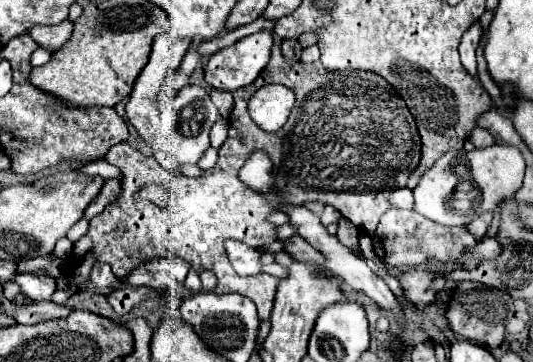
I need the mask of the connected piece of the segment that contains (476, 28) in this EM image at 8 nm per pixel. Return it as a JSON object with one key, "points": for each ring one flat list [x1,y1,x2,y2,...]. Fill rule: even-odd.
{"points":[[475,21,461,37,461,45,459,45,459,55,461,55,461,63,465,65,465,69,471,73,471,75,477,75,477,59,475,59,475,51,477,51,477,45,481,41,481,35,483,35,483,27,479,21]]}

